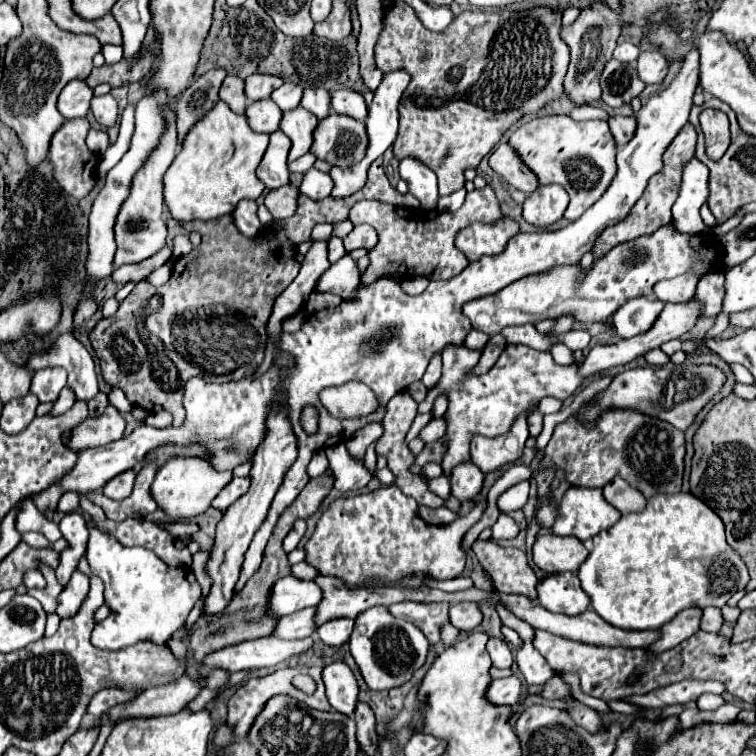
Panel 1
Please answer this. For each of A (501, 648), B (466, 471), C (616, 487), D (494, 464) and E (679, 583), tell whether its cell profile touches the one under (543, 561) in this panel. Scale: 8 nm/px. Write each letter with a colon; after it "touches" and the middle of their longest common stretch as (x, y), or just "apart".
A: apart
B: apart
C: apart
D: apart
E: touches (585, 559)

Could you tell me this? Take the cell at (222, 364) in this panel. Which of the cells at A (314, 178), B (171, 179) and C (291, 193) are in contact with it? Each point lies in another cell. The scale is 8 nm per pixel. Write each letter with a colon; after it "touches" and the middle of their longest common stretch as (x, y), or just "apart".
A: touches (314, 199)
B: touches (205, 220)
C: touches (293, 213)

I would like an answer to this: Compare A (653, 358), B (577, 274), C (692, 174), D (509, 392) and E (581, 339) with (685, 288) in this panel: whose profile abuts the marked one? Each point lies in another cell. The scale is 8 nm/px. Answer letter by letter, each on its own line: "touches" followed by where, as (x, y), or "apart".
A: apart
B: touches (672, 278)
C: apart
D: touches (677, 301)
E: apart

